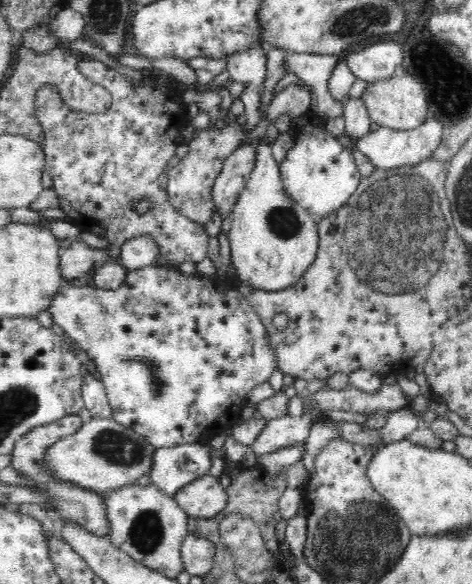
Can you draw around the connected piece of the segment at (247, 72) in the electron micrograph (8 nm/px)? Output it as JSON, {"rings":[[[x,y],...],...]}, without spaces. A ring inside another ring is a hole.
{"rings":[[[261,43],[249,51],[237,52],[225,58],[229,78],[243,84],[244,87],[240,97],[248,118],[246,125],[243,126],[247,133],[254,130],[262,119],[259,110],[266,78],[266,51],[265,45]]]}

